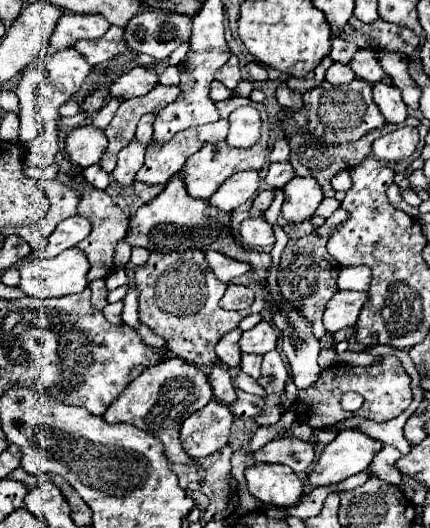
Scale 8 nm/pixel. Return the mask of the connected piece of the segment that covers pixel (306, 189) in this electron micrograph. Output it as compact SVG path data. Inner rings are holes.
M294 177L282 189L286 201L282 203L282 217L288 223L302 223L310 219L324 199L322 189L312 177Z

